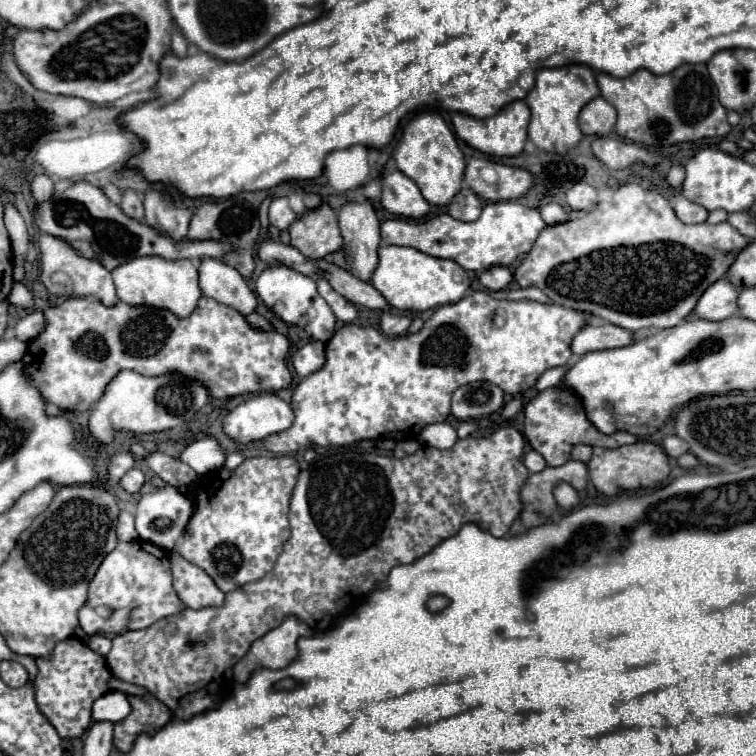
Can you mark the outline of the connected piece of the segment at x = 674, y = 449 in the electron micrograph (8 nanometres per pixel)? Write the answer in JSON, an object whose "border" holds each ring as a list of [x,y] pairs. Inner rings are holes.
{"border":[[[668,436],[664,440],[664,452],[668,456],[672,456],[672,458],[678,458],[678,456],[688,452],[688,444],[682,438],[678,438],[678,436]]]}

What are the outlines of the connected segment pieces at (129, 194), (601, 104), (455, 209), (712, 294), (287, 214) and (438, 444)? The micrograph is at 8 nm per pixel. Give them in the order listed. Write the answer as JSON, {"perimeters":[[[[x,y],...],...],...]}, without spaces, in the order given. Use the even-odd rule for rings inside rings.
{"perimeters":[[[[124,190],[122,192],[122,202],[120,202],[122,210],[130,216],[130,218],[138,218],[144,220],[144,208],[142,208],[142,198],[134,192],[134,190]]],[[[594,98],[582,108],[578,124],[588,136],[608,136],[616,124],[616,108],[602,98]]],[[[460,190],[448,204],[448,214],[462,222],[478,220],[480,212],[482,212],[482,200],[470,190]]],[[[728,278],[718,280],[718,284],[712,284],[704,294],[702,300],[698,300],[698,308],[694,308],[696,316],[706,320],[724,320],[738,314],[738,290],[732,286]]],[[[280,196],[280,198],[272,200],[268,216],[270,216],[270,224],[276,226],[278,230],[286,230],[298,218],[296,212],[288,206],[288,198],[286,196]]],[[[438,422],[438,424],[426,426],[420,432],[418,440],[424,446],[432,446],[432,448],[438,448],[438,450],[448,450],[448,448],[454,446],[458,436],[456,436],[456,428],[452,428],[448,422]]]]}

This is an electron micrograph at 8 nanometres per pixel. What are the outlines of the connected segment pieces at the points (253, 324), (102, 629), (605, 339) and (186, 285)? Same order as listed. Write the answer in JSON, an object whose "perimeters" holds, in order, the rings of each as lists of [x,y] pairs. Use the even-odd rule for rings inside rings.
{"perimeters":[[[[250,312],[244,318],[250,324],[250,328],[254,328],[254,330],[262,330],[262,332],[272,332],[274,330],[274,326],[264,316],[260,316],[258,312]]],[[[146,540],[118,542],[118,546],[104,558],[90,582],[88,600],[80,608],[80,628],[88,636],[106,634],[108,638],[114,638],[124,630],[130,630],[128,620],[130,612],[136,606],[142,606],[142,610],[146,610],[142,614],[142,628],[148,628],[150,624],[166,616],[178,614],[184,608],[178,600],[178,594],[172,588],[168,554]]],[[[614,324],[604,326],[584,326],[570,342],[570,350],[576,356],[584,356],[586,352],[594,350],[610,350],[610,348],[622,348],[632,344],[632,332],[624,330]]],[[[160,256],[132,258],[112,270],[116,296],[126,304],[150,304],[154,308],[166,308],[176,316],[188,316],[202,292],[198,286],[198,268],[192,260],[166,260]]]]}

